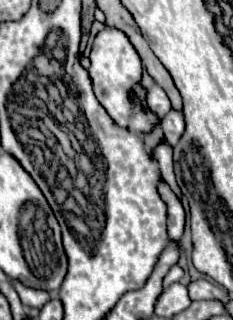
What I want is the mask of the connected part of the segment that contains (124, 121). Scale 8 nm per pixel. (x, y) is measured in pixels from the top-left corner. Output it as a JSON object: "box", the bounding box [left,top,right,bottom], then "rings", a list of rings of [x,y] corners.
{"box":[90,28,158,132],"rings":[[[104,28],[96,34],[94,44],[92,44],[92,52],[90,52],[90,80],[92,80],[92,88],[94,94],[98,98],[98,102],[106,108],[106,112],[112,116],[112,120],[118,126],[130,128],[134,132],[148,132],[152,130],[152,126],[158,122],[158,118],[152,112],[144,112],[140,108],[140,100],[138,96],[130,96],[130,92],[138,86],[140,76],[142,76],[142,62],[140,56],[136,54],[134,46],[128,42],[128,36],[122,30],[116,28]]]}

